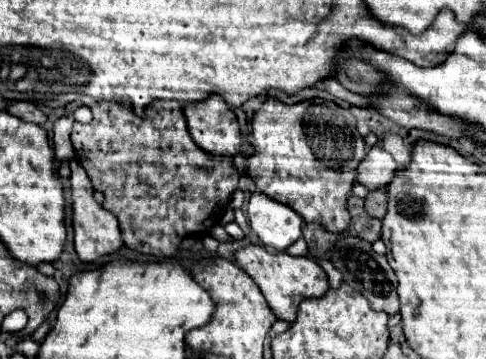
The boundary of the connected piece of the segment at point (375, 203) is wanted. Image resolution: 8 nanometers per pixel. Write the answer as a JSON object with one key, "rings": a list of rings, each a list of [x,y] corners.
{"rings":[[[384,189],[370,191],[366,199],[366,211],[376,219],[382,219],[386,215],[386,191]]]}

